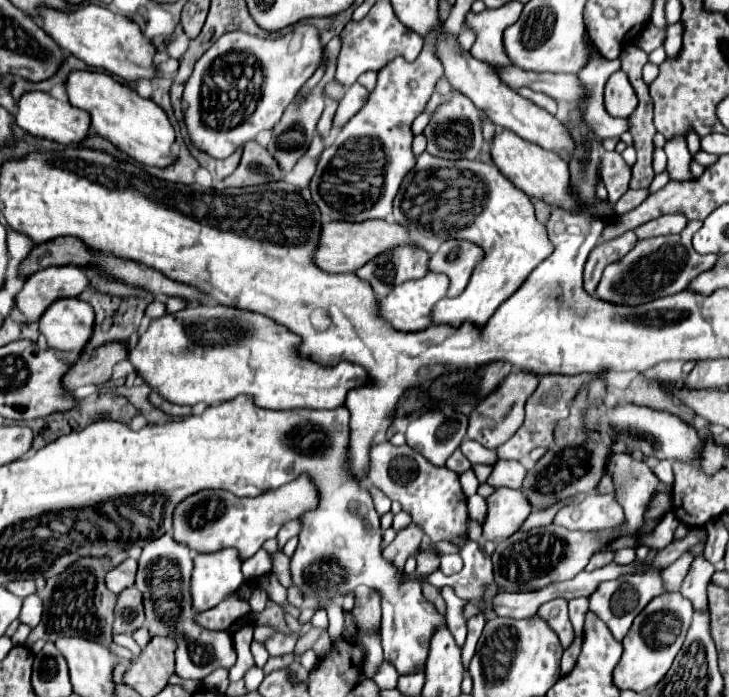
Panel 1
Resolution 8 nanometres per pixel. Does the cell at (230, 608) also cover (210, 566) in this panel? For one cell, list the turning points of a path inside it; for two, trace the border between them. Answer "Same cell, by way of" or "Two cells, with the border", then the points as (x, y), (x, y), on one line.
Two cells, with the border (196, 614), (215, 608), (219, 603), (221, 603), (221, 601), (224, 601), (227, 597), (239, 593)

